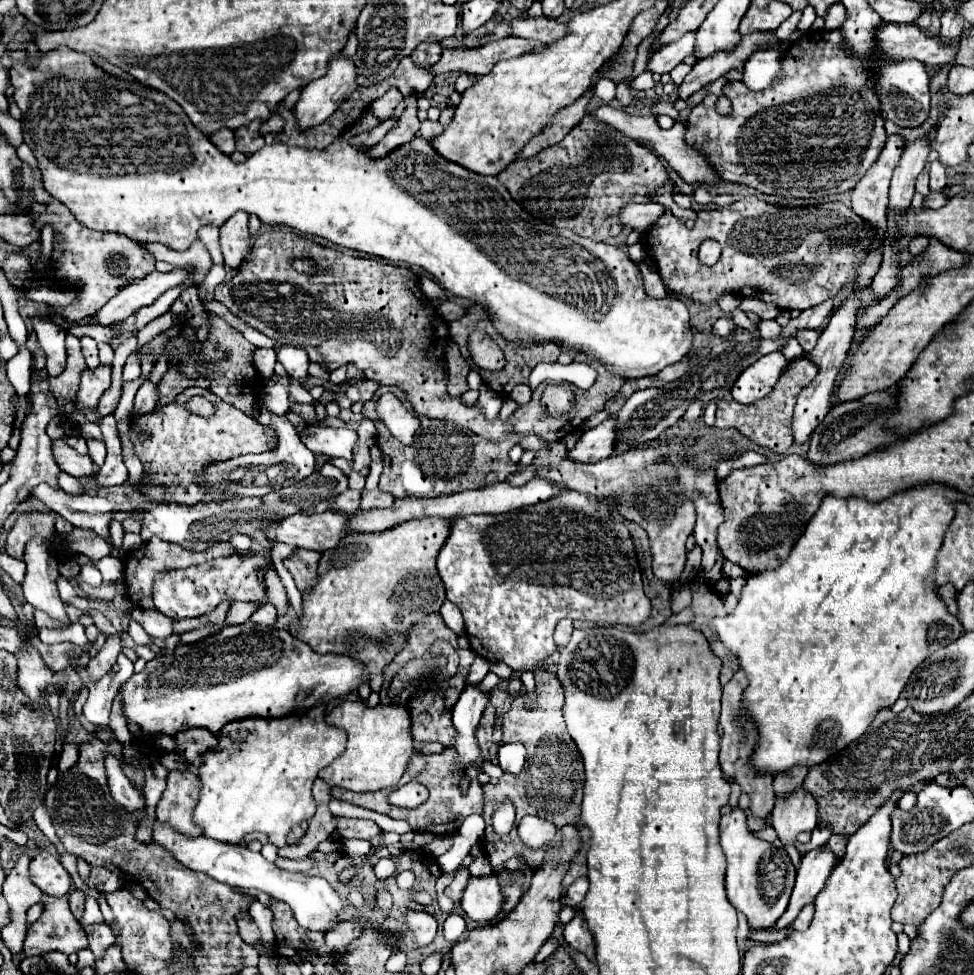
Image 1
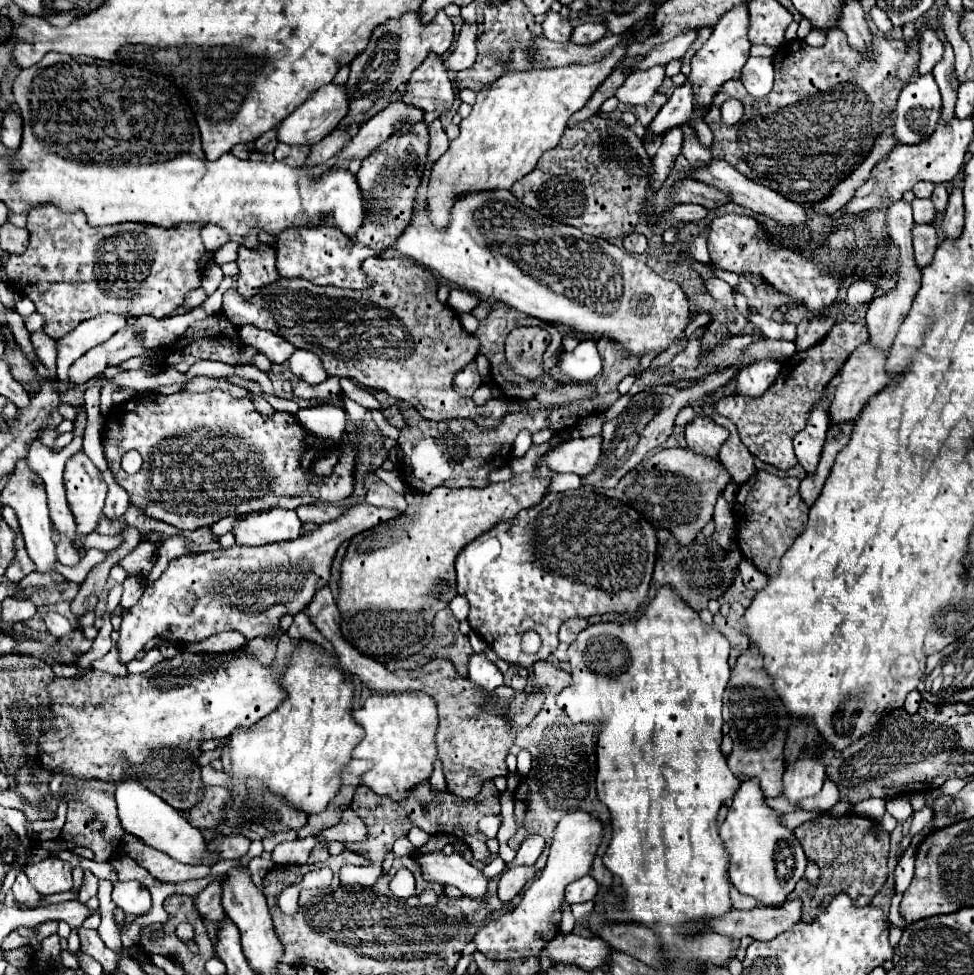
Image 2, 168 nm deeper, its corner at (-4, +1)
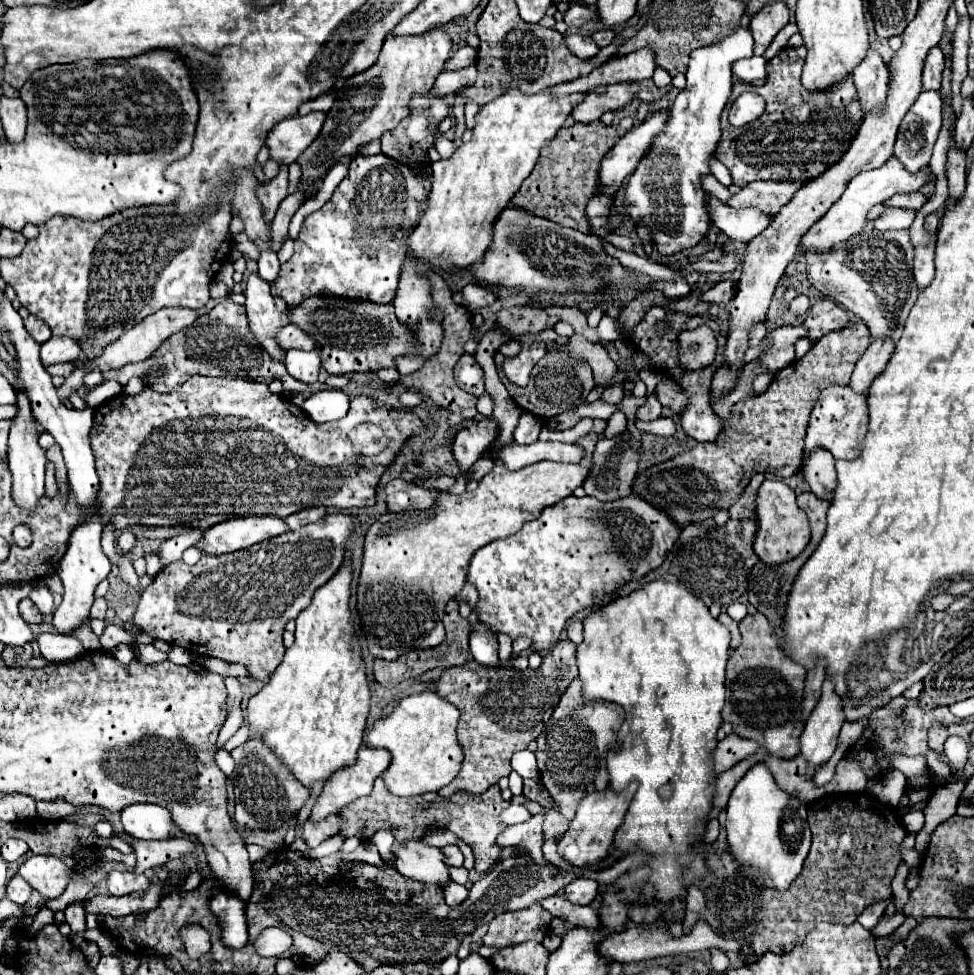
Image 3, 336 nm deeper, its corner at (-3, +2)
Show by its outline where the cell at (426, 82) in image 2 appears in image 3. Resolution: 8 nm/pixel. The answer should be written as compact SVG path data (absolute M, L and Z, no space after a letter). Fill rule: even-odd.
M426 94L424 98L412 98L412 104L412 114L400 120L400 124L394 130L384 132L380 142L384 156L406 164L414 172L422 172L426 166L430 166L428 150L434 146L434 134L438 134L438 124L448 116L448 98L432 98L430 94ZM406 132L412 136L406 136Z

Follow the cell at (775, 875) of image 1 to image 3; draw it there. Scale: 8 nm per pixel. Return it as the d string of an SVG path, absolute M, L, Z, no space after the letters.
M756 764L744 774L744 778L732 790L726 812L728 812L728 822L726 822L728 846L730 846L732 854L736 856L736 860L740 864L748 864L748 866L754 866L754 868L766 872L772 878L772 884L776 890L780 890L780 892L788 890L792 880L800 874L802 864L810 850L810 828L806 822L806 804L800 802L796 796L784 792L776 784L774 776L770 774L770 770L764 764Z

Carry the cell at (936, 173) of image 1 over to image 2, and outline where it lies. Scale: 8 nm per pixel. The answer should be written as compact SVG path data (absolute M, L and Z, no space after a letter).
M937 183L937 185L935 185L935 191L933 191L933 195L931 195L931 199L933 199L935 207L937 207L937 213L941 213L941 211L945 211L945 207L947 207L949 193L947 193L947 189L945 189L941 183Z

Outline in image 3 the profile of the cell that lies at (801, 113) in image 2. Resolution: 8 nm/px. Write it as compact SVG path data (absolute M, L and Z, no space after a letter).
M784 48L768 62L768 82L762 88L750 84L736 84L734 92L756 92L766 100L766 112L752 124L742 128L734 128L728 122L728 110L722 112L722 140L716 158L730 170L734 184L746 186L756 180L814 180L820 176L828 166L840 160L846 154L856 130L862 124L862 108L856 98L856 88L852 78L842 84L836 84L824 92L808 92L800 84L804 60L798 58L794 48Z

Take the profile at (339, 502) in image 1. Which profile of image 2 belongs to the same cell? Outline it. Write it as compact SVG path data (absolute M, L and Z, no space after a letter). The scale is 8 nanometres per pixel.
M351 497L345 505L323 505L323 503L319 503L319 505L299 507L295 511L297 511L297 515L299 515L301 521L313 521L317 525L323 525L323 523L329 523L329 521L337 519L339 515L343 515L349 507L353 507L357 503L359 503L359 499L357 497Z

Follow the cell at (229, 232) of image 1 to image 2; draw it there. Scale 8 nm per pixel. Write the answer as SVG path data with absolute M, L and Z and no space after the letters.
M239 245L239 253L237 253L237 267L239 267L239 275L237 275L237 291L251 299L257 291L257 287L263 287L265 283L273 283L273 279L277 279L277 267L275 267L275 249L261 245L251 249L245 245Z

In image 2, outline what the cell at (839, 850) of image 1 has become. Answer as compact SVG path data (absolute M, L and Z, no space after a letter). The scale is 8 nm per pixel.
M845 813L839 819L833 817L819 817L815 821L807 821L795 829L795 837L803 845L805 855L815 861L821 869L819 885L813 887L805 879L801 879L789 895L789 899L795 899L801 895L803 899L803 915L801 921L811 923L825 907L829 905L829 899L837 891L845 891L857 899L857 905L871 903L875 893L883 887L887 879L887 853L889 853L889 835L877 835L875 831L877 823L865 817L859 817L855 813Z

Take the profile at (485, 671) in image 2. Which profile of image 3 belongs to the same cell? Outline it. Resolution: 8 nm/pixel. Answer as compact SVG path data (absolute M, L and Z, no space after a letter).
M476 622L470 632L470 650L476 662L486 666L498 666L498 640L496 634L484 626L482 622Z

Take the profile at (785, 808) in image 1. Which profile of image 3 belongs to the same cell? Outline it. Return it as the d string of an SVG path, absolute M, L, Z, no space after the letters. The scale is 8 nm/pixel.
M826 678L822 686L822 698L810 714L806 728L800 736L800 754L812 768L830 760L836 750L838 734L846 716L842 712L842 698L836 694L834 684Z

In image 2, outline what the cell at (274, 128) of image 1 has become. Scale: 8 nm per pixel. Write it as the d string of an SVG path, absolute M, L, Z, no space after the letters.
M271 129L267 133L263 133L257 141L255 141L255 149L261 153L273 153L277 145L277 129Z

